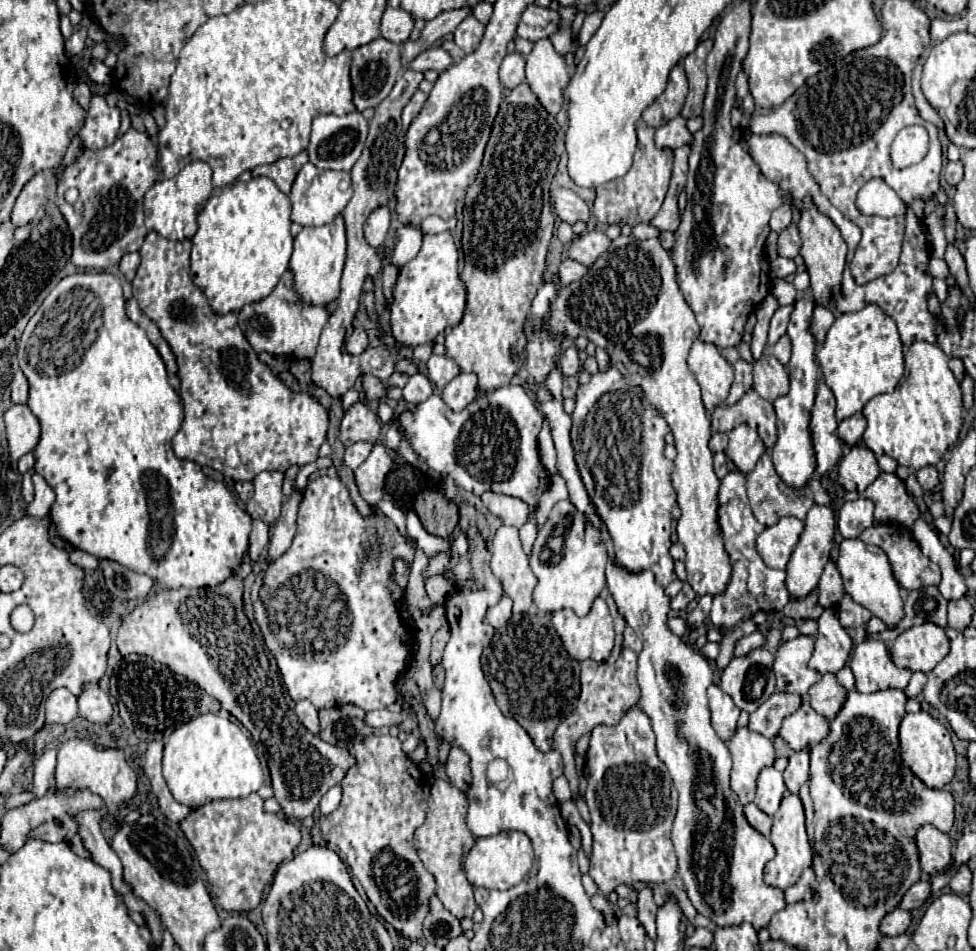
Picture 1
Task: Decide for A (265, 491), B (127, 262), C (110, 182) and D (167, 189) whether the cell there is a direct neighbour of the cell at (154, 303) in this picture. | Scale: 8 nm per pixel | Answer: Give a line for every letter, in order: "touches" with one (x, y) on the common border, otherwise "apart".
A: touches (268, 471)
B: touches (137, 267)
C: touches (143, 241)
D: touches (167, 237)

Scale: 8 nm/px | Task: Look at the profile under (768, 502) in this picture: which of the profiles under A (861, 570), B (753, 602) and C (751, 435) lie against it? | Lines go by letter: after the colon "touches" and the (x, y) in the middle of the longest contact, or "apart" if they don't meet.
A: apart
B: touches (750, 504)
C: touches (756, 462)

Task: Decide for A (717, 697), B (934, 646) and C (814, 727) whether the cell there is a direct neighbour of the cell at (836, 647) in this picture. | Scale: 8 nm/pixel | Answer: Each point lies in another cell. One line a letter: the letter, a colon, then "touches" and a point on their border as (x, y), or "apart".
A: apart
B: apart
C: apart

